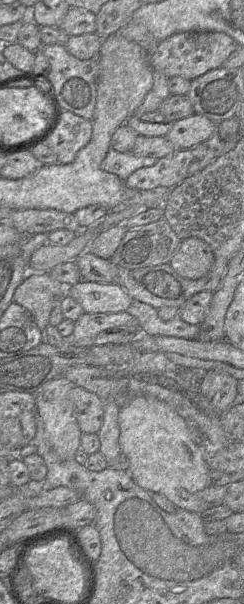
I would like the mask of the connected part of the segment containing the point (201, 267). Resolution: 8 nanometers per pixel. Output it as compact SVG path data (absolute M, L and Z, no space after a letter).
M190 237L181 240L169 264L181 277L197 280L209 273L214 260L210 245L200 238Z

